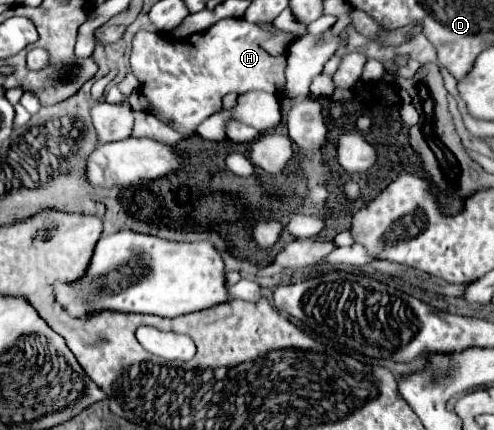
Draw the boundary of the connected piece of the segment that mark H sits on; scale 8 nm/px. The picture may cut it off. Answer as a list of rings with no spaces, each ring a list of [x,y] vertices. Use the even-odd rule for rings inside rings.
[[[224,18],[216,22],[212,28],[192,34],[182,40],[170,40],[170,36],[162,36],[158,32],[138,32],[134,38],[134,48],[130,56],[132,72],[140,80],[142,94],[150,100],[150,104],[158,110],[162,118],[170,122],[170,126],[182,134],[192,136],[198,124],[206,118],[222,110],[222,96],[226,94],[246,94],[250,90],[264,90],[282,94],[284,92],[284,70],[286,70],[286,36],[270,34],[258,24],[250,24],[244,18]]]

